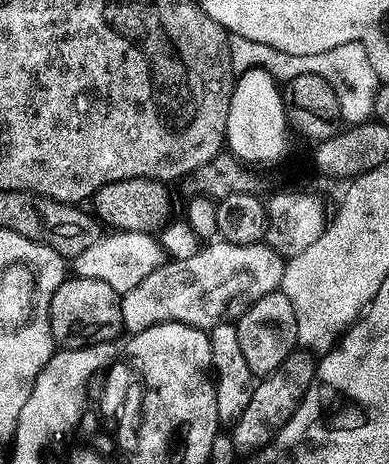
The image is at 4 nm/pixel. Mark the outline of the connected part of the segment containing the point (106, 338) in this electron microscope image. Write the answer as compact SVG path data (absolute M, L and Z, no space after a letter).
M70 275L59 286L59 290L55 290L55 298L51 298L49 321L51 322L54 345L61 348L86 348L103 342L116 341L117 335L122 335L125 327L121 313L121 297L122 293L111 290L111 286L107 286L107 282L98 282L95 278Z

